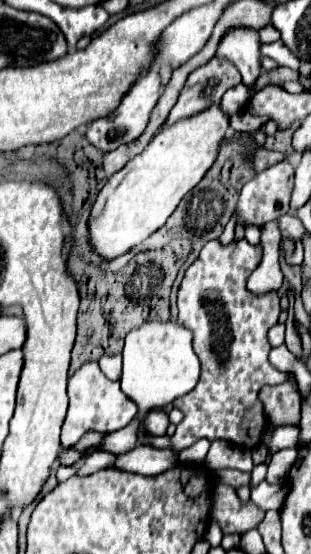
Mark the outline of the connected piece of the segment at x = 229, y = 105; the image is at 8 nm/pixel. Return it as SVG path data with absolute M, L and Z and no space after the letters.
M242 83L227 90L220 102L221 108L228 116L240 112L247 103L249 92L249 88Z

